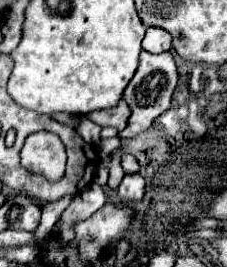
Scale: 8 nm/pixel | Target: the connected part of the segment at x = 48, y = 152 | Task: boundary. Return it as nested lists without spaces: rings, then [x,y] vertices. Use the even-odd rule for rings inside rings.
[[[39,131],[30,134],[22,146],[21,165],[32,174],[56,182],[64,176],[66,166],[66,148],[62,140],[52,132]],[[56,142],[56,144],[52,144]]]

